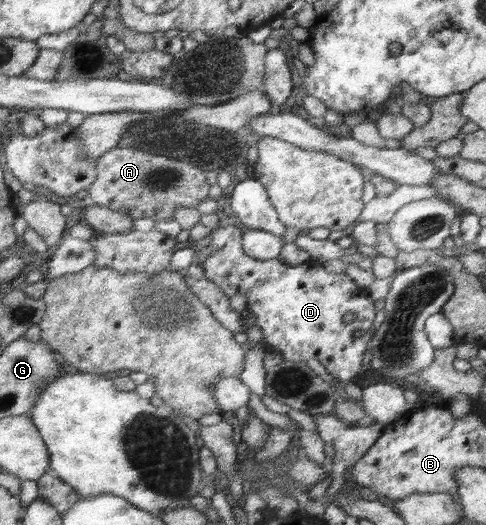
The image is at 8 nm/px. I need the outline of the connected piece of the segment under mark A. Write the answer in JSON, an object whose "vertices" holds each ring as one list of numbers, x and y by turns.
{"vertices":[[115,147,97,159,97,166,99,176,87,190,85,203,110,208,133,220,152,218,163,221,173,218,179,209,197,207,208,198,210,184,206,182,206,174,186,162,152,156,144,150]]}

